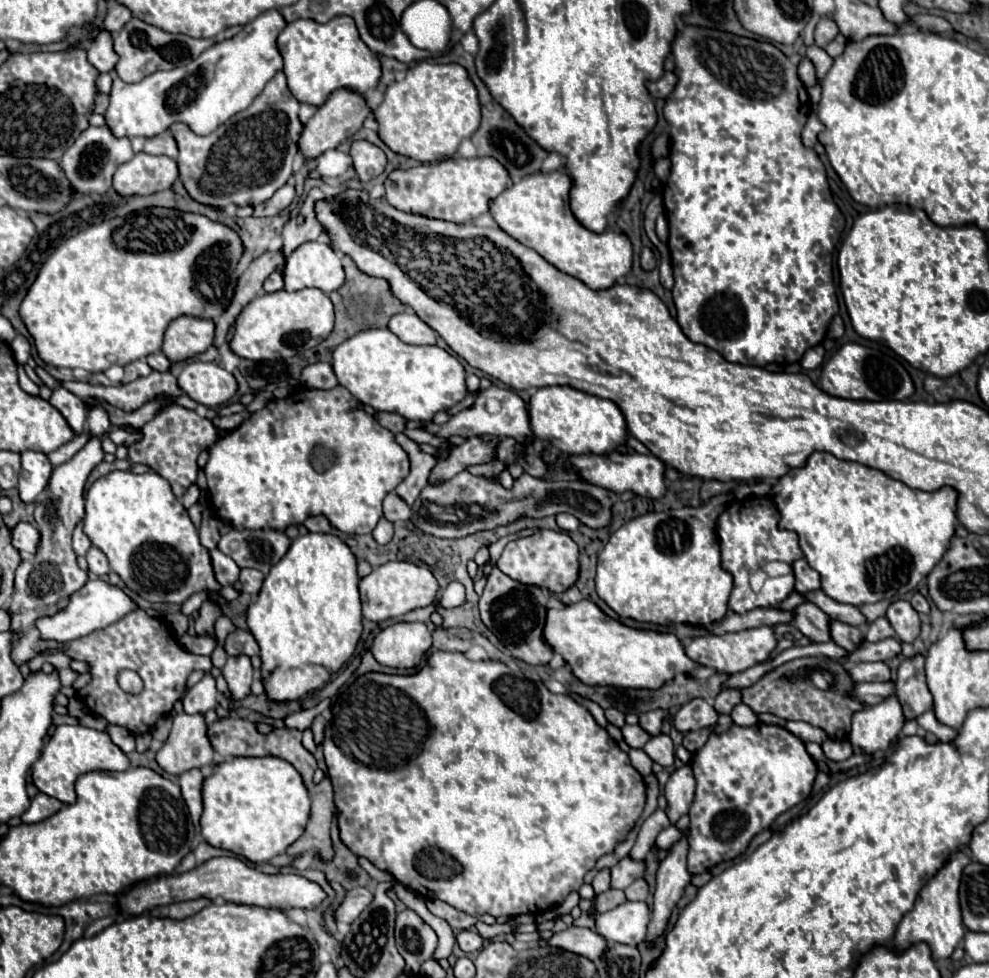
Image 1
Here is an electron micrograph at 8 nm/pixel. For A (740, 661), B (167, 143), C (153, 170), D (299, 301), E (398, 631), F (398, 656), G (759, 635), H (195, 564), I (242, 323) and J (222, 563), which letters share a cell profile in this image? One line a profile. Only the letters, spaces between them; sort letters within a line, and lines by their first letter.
A G
B
C
D I
E F
H
J

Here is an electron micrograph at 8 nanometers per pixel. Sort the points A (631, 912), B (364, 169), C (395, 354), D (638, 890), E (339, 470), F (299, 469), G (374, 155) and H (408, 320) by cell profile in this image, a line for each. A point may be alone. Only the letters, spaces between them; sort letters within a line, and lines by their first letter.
A
B G
C
D
E F
H

